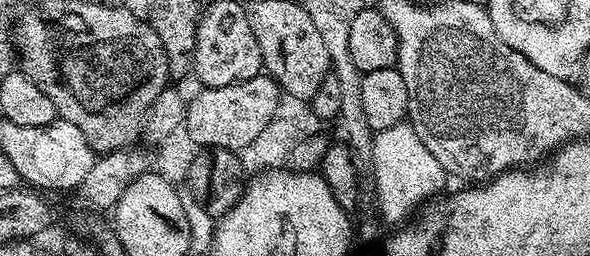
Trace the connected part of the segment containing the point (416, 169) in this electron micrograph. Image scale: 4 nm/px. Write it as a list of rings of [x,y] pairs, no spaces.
[[[408,121],[374,133],[370,167],[375,182],[377,206],[391,226],[406,223],[419,207],[440,193],[438,191],[447,179],[444,168],[426,149]]]

